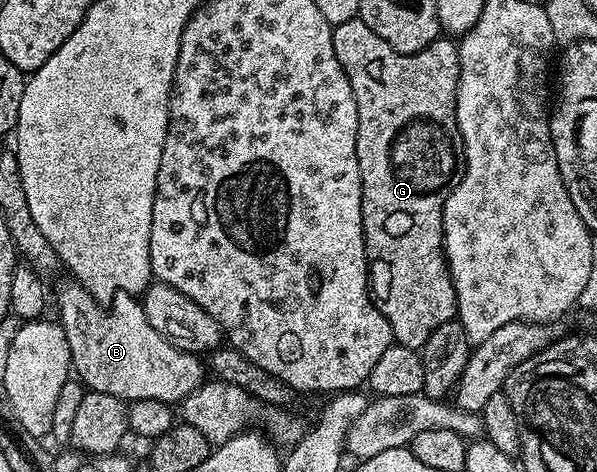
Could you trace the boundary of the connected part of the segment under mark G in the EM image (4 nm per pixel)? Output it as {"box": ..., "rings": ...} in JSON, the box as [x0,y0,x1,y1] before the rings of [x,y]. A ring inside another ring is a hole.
{"box":[332,18,464,351],"rings":[[[360,18],[342,21],[332,28],[334,57],[350,81],[358,109],[356,156],[362,181],[364,249],[370,264],[370,294],[386,317],[392,338],[399,346],[420,351],[438,325],[457,318],[454,281],[444,256],[442,217],[448,194],[464,176],[464,142],[456,120],[456,94],[460,80],[460,48],[441,37],[413,55],[395,51]]]}

